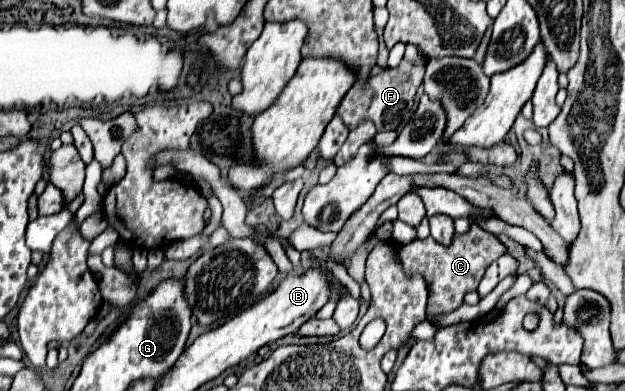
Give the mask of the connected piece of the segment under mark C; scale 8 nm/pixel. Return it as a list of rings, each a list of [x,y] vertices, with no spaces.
[[[477,224],[471,226],[471,230],[467,234],[455,234],[453,238],[453,244],[449,248],[437,244],[433,238],[427,238],[427,240],[415,240],[411,244],[405,244],[397,250],[395,248],[395,258],[403,264],[403,270],[409,272],[409,274],[421,274],[429,284],[431,284],[431,294],[429,294],[429,302],[427,302],[427,314],[445,314],[445,312],[453,312],[455,308],[459,308],[463,304],[463,296],[469,292],[469,290],[477,290],[487,266],[505,254],[505,246],[489,232],[481,230]]]

